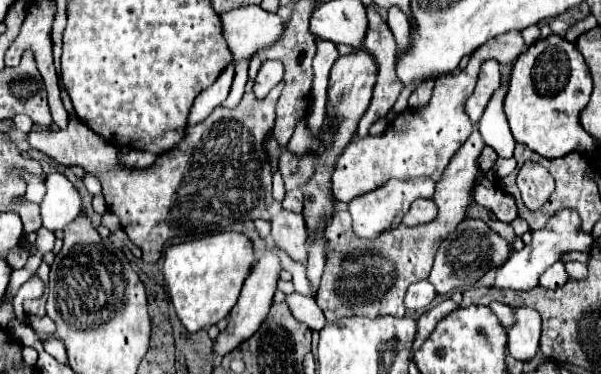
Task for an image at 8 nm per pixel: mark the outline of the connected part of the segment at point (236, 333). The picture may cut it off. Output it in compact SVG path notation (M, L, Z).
M266 251L266 255L258 259L258 263L254 265L252 273L244 281L244 287L242 287L242 293L240 293L238 303L230 311L228 327L224 331L220 331L220 335L212 341L212 353L214 355L218 355L218 357L228 355L230 351L234 351L240 343L244 343L246 339L250 339L260 329L262 321L268 317L270 305L272 305L272 295L276 291L276 281L280 277L280 269L282 269L280 267L280 261L278 261L276 253L272 253L272 251Z

